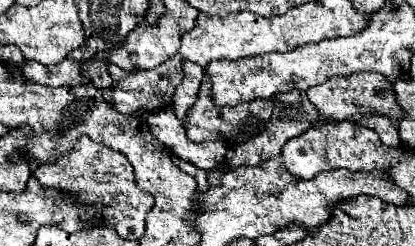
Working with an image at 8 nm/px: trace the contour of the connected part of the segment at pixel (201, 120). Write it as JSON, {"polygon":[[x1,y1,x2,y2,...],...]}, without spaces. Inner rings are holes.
{"polygon":[[204,75,200,86,200,93,198,93,198,101,192,107,192,111,188,113,188,127,186,127,186,131,188,131,190,141,194,141,194,143,208,141,208,139,216,139,216,141,218,139,220,141,224,141,224,139,238,139,238,141,242,141,240,125,242,125,242,121,246,121,246,117,254,117,254,121,258,121,258,127,254,129,254,135,256,135,256,133,262,131,262,125,270,117,272,107,274,107,272,99,266,99,266,101,258,99,258,101,252,101,248,105,238,105,238,107,214,107,212,101,210,101,210,91,210,79]]}

